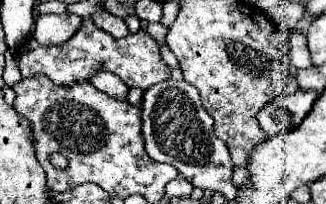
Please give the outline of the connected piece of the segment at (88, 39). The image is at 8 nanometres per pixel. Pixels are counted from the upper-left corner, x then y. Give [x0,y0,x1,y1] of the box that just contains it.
[17,20,169,90]

